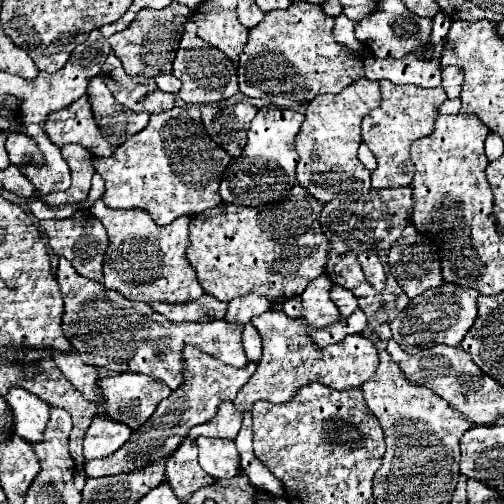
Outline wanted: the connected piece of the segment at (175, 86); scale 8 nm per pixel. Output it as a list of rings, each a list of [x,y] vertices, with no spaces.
[[[158,75],[156,83],[158,83],[158,89],[162,89],[166,93],[178,93],[180,91],[180,81],[174,75]]]

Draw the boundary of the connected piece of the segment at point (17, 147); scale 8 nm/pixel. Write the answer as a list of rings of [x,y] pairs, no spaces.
[[[12,133],[8,135],[6,141],[6,149],[10,155],[10,163],[20,167],[20,165],[42,165],[44,163],[44,155],[38,149],[36,141],[24,133]]]

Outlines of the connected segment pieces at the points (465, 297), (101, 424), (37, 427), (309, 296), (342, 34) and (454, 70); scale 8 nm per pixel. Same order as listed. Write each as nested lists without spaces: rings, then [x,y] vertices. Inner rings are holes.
[[[444,283],[436,289],[428,289],[428,293],[422,293],[416,297],[416,301],[410,301],[408,307],[392,321],[392,333],[394,341],[408,353],[416,355],[422,349],[428,349],[432,345],[444,343],[450,347],[460,345],[468,329],[472,327],[477,317],[477,299],[479,292],[476,289],[464,289],[460,285]]]
[[[94,417],[86,437],[84,437],[84,457],[100,459],[118,451],[130,437],[132,429],[120,425],[108,417]]]
[[[10,389],[6,397],[14,413],[14,431],[28,443],[40,443],[50,419],[50,407],[24,389]]]
[[[323,274],[310,281],[306,291],[300,295],[304,305],[304,317],[312,327],[324,327],[334,321],[340,321],[340,313],[330,299],[330,290],[334,282]]]
[[[344,15],[336,17],[334,37],[336,37],[336,41],[344,43],[344,45],[346,45],[348,49],[352,49],[354,53],[364,55],[364,45],[360,45],[360,41],[356,41],[356,37],[354,37],[354,23],[352,23],[348,17],[344,17]]]
[[[444,67],[442,69],[442,87],[446,89],[448,99],[456,99],[460,95],[464,81],[464,73],[460,67]]]

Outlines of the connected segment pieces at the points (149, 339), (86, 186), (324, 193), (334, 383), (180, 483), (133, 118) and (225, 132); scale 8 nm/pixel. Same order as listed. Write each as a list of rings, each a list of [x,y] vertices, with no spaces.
[[[64,257],[58,261],[56,281],[64,299],[62,335],[68,337],[72,349],[84,359],[86,365],[104,367],[116,373],[134,371],[156,377],[168,383],[170,389],[178,389],[184,381],[182,349],[184,345],[196,345],[204,353],[224,361],[232,367],[244,367],[248,363],[242,349],[242,327],[224,319],[210,323],[170,323],[164,315],[154,313],[148,303],[136,303],[122,293],[104,289],[102,283],[80,277]]]
[[[65,145],[61,148],[63,158],[70,167],[72,173],[72,187],[64,193],[52,193],[52,197],[40,197],[36,191],[36,197],[50,203],[50,205],[66,205],[66,203],[78,203],[88,199],[90,191],[90,179],[94,175],[92,169],[92,155],[88,149],[80,145]]]
[[[366,77],[348,85],[336,97],[320,95],[308,103],[306,119],[294,139],[300,155],[296,179],[320,203],[332,199],[356,201],[370,191],[370,171],[358,161],[356,151],[362,143],[360,123],[364,115],[376,107],[380,107],[380,87],[378,81],[368,81]]]
[[[266,311],[258,317],[252,317],[252,323],[262,337],[264,353],[256,373],[248,379],[248,383],[238,391],[234,399],[234,407],[238,411],[250,411],[254,401],[260,399],[270,403],[290,401],[296,395],[296,389],[314,381],[336,391],[362,387],[362,383],[368,381],[368,377],[372,377],[372,373],[376,371],[378,349],[370,343],[370,339],[362,335],[348,335],[342,343],[318,347],[308,337],[308,327],[300,321],[290,319],[282,311]]]
[[[184,439],[182,445],[172,453],[172,457],[166,461],[166,479],[164,479],[176,497],[182,503],[188,503],[188,499],[202,487],[212,485],[214,479],[208,477],[200,469],[198,463],[198,449],[194,441]]]
[[[94,77],[88,85],[88,99],[92,107],[92,115],[104,135],[104,139],[112,145],[118,147],[122,145],[128,137],[140,133],[148,121],[148,113],[132,113],[130,109],[124,109],[120,103],[116,103],[114,95],[102,81],[102,77]]]
[[[238,103],[230,107],[202,105],[200,111],[208,135],[232,157],[238,157],[246,145],[248,125],[258,109],[248,103]]]

